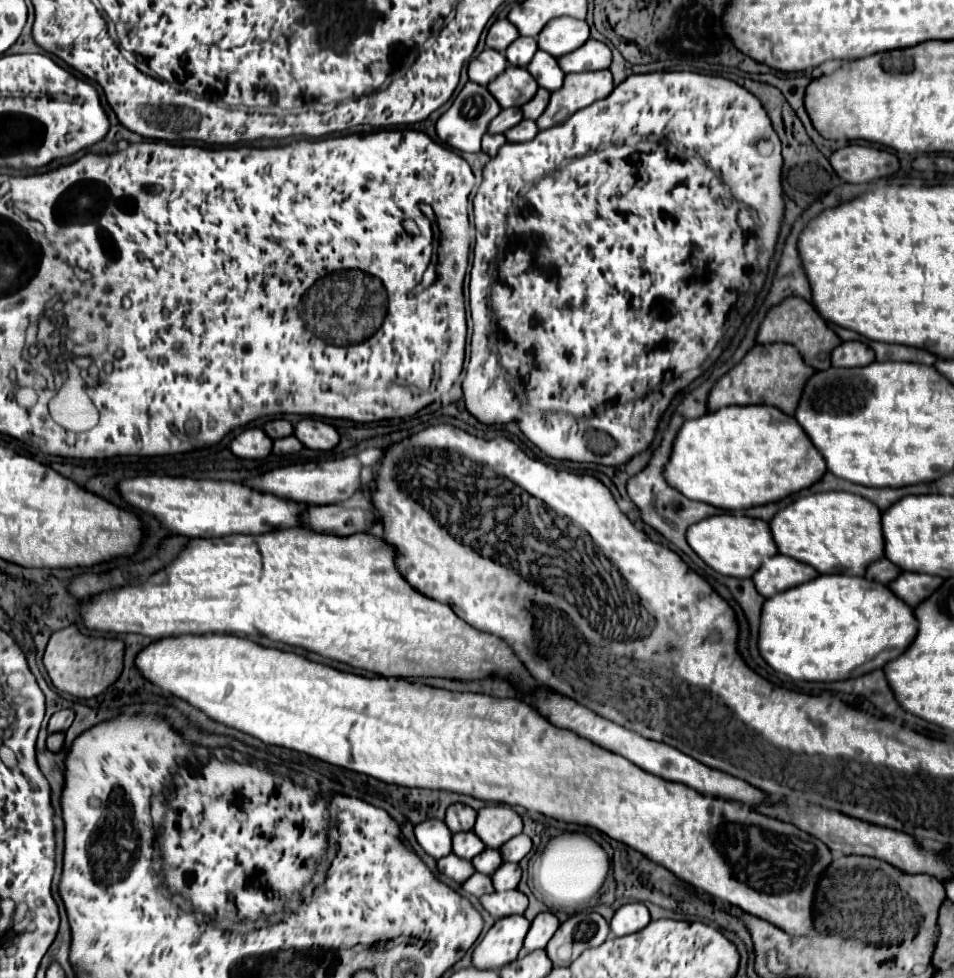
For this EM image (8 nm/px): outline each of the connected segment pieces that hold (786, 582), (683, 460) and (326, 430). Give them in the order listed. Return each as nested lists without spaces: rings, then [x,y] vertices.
[[[786,555],[768,557],[766,563],[754,573],[754,585],[760,595],[772,597],[782,589],[792,589],[794,585],[802,585],[802,581],[810,581],[818,575],[818,571],[810,565],[802,565],[802,561],[794,561]]]
[[[736,405],[686,421],[664,467],[666,481],[682,495],[728,511],[780,501],[812,487],[824,473],[826,463],[798,421],[768,405]]]
[[[302,419],[294,427],[294,435],[314,451],[330,451],[340,443],[338,431],[320,419]]]

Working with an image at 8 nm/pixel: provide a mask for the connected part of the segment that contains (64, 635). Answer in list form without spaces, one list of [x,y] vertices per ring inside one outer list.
[[[72,623],[66,629],[56,631],[44,653],[44,667],[58,691],[72,693],[76,697],[96,697],[102,693],[102,683],[110,677],[120,677],[124,661],[124,641],[106,639],[106,637],[90,637],[80,633],[80,629]]]

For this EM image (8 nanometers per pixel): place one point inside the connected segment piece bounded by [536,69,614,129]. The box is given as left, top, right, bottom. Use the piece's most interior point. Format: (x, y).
(579, 90)

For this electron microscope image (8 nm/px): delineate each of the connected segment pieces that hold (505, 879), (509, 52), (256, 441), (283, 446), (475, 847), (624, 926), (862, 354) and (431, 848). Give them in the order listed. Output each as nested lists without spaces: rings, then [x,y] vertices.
[[[502,863],[494,875],[492,875],[492,881],[494,881],[494,889],[496,891],[510,891],[510,889],[516,889],[518,883],[520,883],[520,867],[518,865],[510,865],[510,863]]]
[[[518,37],[518,41],[514,41],[514,45],[510,45],[510,49],[506,49],[504,55],[510,65],[526,67],[532,61],[536,51],[538,51],[538,45],[534,37]]]
[[[246,429],[232,441],[230,449],[242,459],[264,459],[272,449],[272,439],[262,429]]]
[[[284,437],[284,439],[276,439],[274,441],[274,453],[276,455],[290,455],[290,453],[298,453],[302,451],[304,445],[296,439],[296,437]]]
[[[456,833],[454,835],[454,853],[462,859],[474,859],[478,853],[484,851],[482,841],[474,837],[474,833]]]
[[[628,903],[628,905],[622,905],[614,913],[614,917],[610,921],[610,929],[612,929],[612,935],[624,937],[624,935],[644,929],[648,923],[650,923],[650,913],[648,913],[646,905],[644,903]]]
[[[846,341],[832,351],[832,365],[838,367],[870,365],[874,359],[876,359],[874,351],[862,341]]]
[[[426,819],[418,823],[414,833],[422,849],[434,859],[440,859],[452,851],[452,833],[440,819]]]

